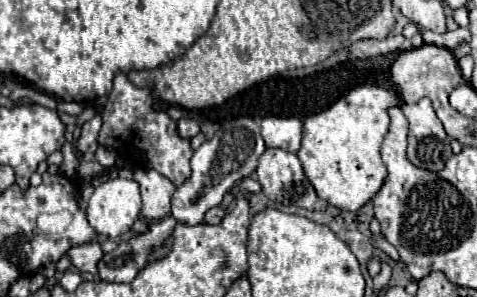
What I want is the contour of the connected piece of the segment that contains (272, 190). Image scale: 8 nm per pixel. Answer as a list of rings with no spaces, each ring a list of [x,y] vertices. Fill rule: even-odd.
[[[267,148],[257,164],[257,178],[267,198],[295,204],[307,210],[325,210],[327,202],[319,200],[313,186],[303,174],[301,162],[293,152],[281,148]]]

